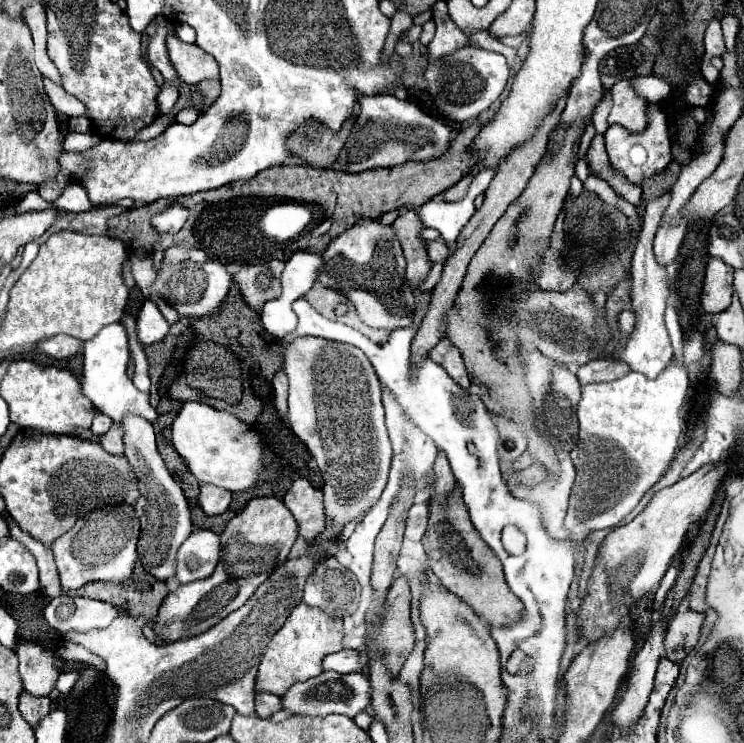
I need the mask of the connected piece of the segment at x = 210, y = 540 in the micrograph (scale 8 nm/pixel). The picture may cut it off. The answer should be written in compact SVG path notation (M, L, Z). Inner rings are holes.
M194 529L194 533L178 549L176 577L180 583L206 579L218 565L220 539L210 529Z

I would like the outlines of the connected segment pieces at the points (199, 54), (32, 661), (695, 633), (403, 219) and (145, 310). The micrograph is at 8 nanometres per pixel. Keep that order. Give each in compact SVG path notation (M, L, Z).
M174 31L166 39L166 47L170 61L184 83L196 85L202 79L218 79L218 63L212 55L206 55L202 47L180 41Z
M20 639L16 645L20 657L20 679L24 691L34 697L48 697L60 675L62 661L58 661L52 651L42 651L40 645Z
M686 611L686 613L676 613L666 629L664 637L664 647L666 647L666 657L674 663L680 663L682 659L692 653L700 639L700 629L704 623L704 613L696 611Z
M406 209L396 221L394 229L398 231L400 245L404 249L406 257L406 279L410 281L410 287L418 291L420 283L426 279L432 261L426 253L426 241L420 237L420 231L424 229L422 219L418 219L418 213L414 209Z
M146 301L138 315L138 339L142 345L152 345L156 341L162 341L168 333L170 323L164 319L160 309L154 301Z

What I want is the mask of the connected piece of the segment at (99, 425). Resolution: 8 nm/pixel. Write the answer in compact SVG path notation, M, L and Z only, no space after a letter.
M98 413L98 417L94 419L94 423L92 423L92 427L90 427L90 429L92 429L92 433L94 433L94 435L104 435L104 433L112 427L112 423L114 423L114 421L112 421L110 417L106 417L106 415Z

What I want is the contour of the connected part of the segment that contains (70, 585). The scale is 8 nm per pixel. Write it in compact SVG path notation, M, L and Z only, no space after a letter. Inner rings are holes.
M128 503L94 509L92 513L82 515L76 525L60 535L52 543L52 553L58 565L60 581L64 589L80 589L90 581L112 581L112 583L128 583L134 575L134 565L138 561L136 543L138 543L140 523L134 513L134 507ZM112 523L116 523L116 531L122 535L112 535Z

